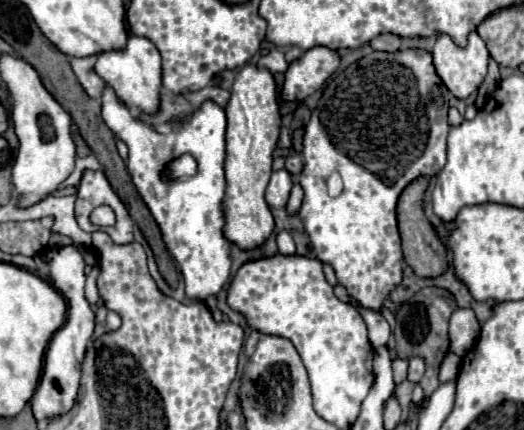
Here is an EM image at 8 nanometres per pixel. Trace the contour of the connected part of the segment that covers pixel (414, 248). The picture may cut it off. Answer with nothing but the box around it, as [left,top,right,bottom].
[397,176,449,278]

